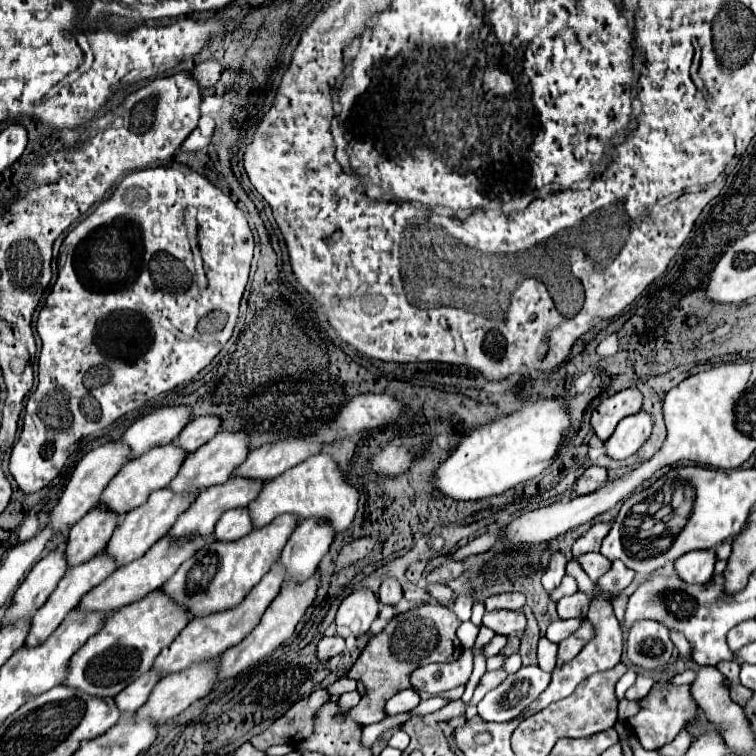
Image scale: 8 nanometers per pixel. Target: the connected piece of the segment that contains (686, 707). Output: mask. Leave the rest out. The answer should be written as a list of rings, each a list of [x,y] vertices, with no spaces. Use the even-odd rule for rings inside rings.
[[[665,671],[661,683],[663,687],[659,689],[657,685],[653,687],[653,691],[659,691],[659,693],[653,693],[643,705],[641,705],[641,711],[629,719],[629,727],[633,729],[635,737],[639,739],[639,743],[643,745],[643,749],[659,749],[667,743],[671,743],[677,733],[681,731],[683,725],[687,725],[691,719],[693,719],[693,711],[695,711],[695,701],[689,693],[689,685],[681,685],[681,687],[673,687],[673,685],[667,685],[667,681],[671,679],[671,671]]]

